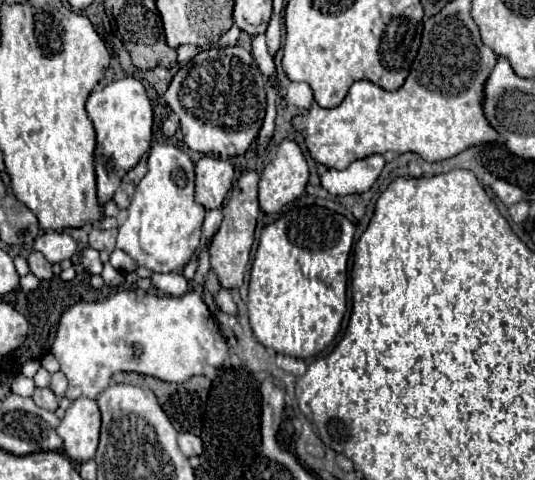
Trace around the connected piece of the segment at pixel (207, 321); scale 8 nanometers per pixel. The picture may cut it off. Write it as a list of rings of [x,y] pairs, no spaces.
[[[204,247],[198,257],[196,285],[182,297],[138,295],[132,289],[120,289],[104,301],[72,305],[60,317],[52,343],[52,355],[58,359],[60,371],[68,377],[66,399],[74,401],[82,395],[96,399],[118,371],[136,371],[166,383],[184,383],[194,375],[202,375],[204,365],[220,367],[228,357],[228,343],[200,297],[208,269],[208,247]]]

